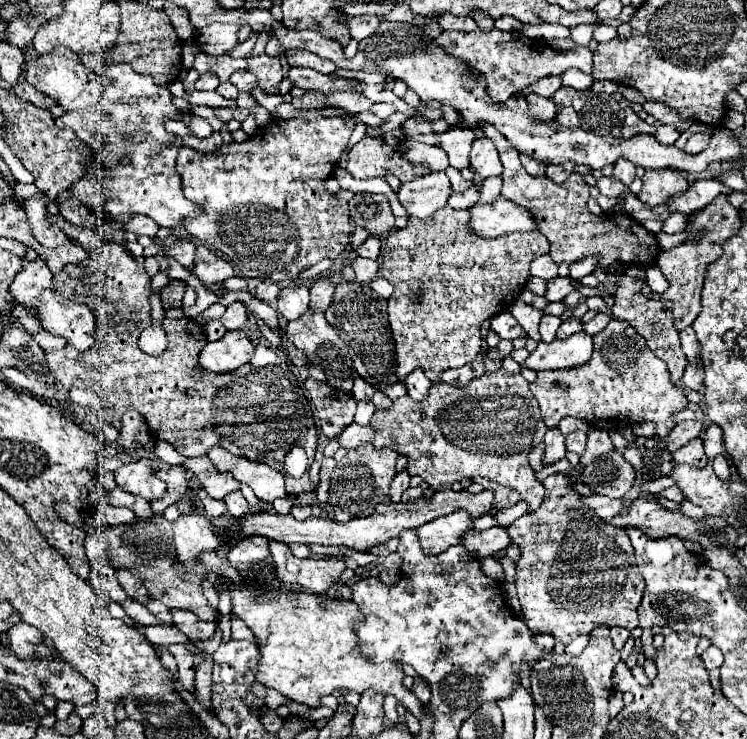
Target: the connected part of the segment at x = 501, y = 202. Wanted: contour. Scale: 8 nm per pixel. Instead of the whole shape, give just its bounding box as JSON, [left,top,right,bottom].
[467,196,537,238]

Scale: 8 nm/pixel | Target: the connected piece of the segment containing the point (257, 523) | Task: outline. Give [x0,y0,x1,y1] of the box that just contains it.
[239,488,499,550]

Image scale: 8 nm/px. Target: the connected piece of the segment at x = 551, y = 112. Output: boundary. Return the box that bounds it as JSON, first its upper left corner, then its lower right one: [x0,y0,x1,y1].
[527,94,555,120]

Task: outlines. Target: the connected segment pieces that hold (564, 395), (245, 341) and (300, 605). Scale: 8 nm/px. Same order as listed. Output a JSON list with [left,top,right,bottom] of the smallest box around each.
[[529,320,687,438],[199,330,255,374],[215,576,425,718]]

